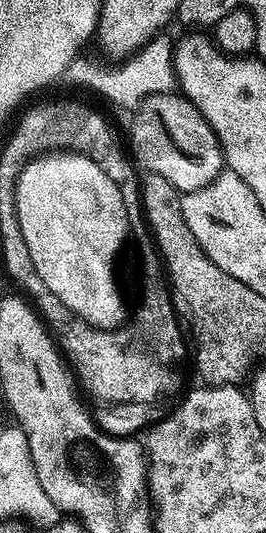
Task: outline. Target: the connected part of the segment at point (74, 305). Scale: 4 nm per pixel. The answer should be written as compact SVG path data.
M83 153L41 155L20 171L16 214L42 283L96 329L119 329L125 324L124 297L116 286L116 256L124 240L129 240L130 230L117 181Z

